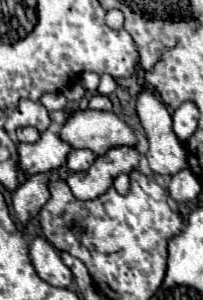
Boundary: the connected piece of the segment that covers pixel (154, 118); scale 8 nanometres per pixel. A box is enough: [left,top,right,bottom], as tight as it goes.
[136,91,186,175]

